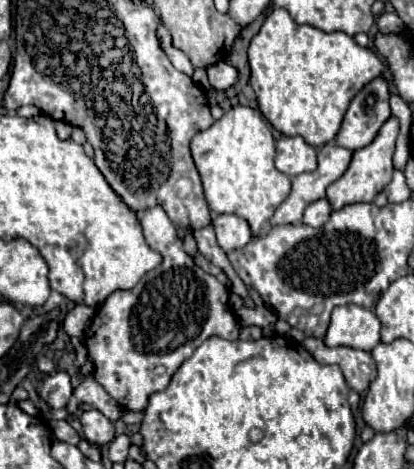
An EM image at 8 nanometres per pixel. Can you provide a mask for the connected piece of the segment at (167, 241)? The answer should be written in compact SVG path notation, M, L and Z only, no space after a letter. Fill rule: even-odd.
M160 205L148 207L138 213L138 219L144 229L146 243L162 253L164 261L160 267L156 267L152 273L146 273L138 285L130 291L116 291L112 293L104 305L98 309L100 327L94 331L94 339L86 339L88 359L92 361L92 377L106 389L106 393L118 401L128 411L144 411L148 403L148 395L154 391L166 389L170 383L170 377L174 371L212 335L218 335L222 339L236 341L240 333L240 325L236 321L236 315L228 305L228 287L220 283L214 275L204 273L200 267L194 265L192 257L184 251L182 239L178 237L176 227L168 219L166 211ZM158 365L164 365L166 369L156 371Z

